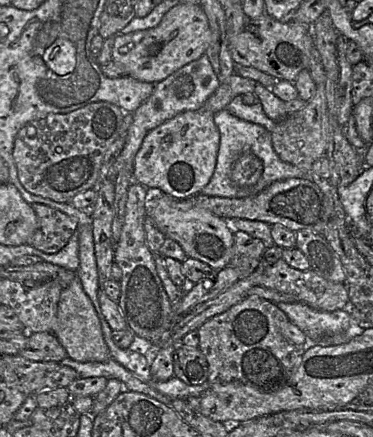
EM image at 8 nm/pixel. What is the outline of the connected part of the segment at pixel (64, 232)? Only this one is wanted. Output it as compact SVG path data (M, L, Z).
M44 204L31 205L38 219L38 226L26 244L47 254L59 252L77 230L77 220Z

